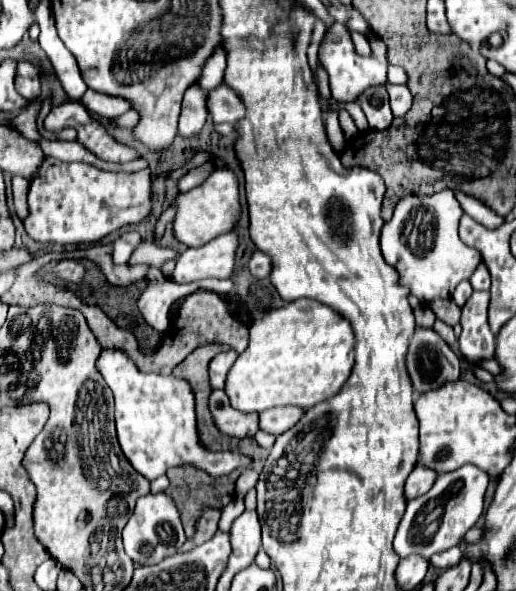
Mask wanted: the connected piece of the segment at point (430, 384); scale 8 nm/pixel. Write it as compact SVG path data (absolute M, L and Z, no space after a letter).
M416 327L408 357L408 375L418 393L432 391L460 379L460 359L434 329Z

